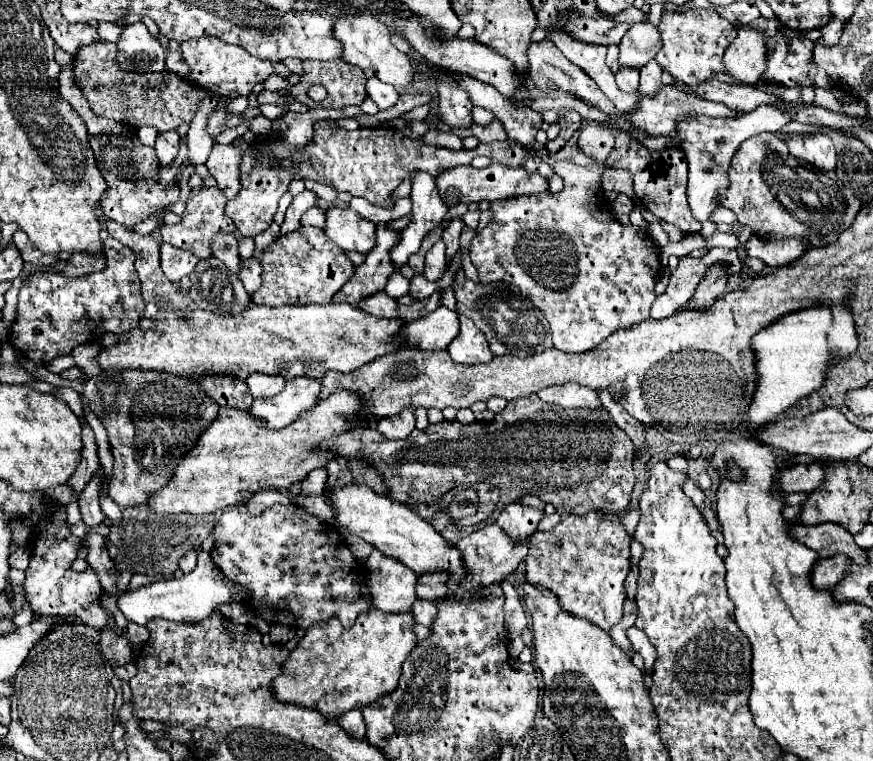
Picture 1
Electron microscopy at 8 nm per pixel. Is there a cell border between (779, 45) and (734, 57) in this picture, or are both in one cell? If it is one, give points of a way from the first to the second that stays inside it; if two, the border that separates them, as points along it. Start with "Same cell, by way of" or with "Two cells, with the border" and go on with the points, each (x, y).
Two cells, with the border (750, 24), (764, 31), (766, 43), (770, 48), (768, 66), (763, 76), (761, 76), (761, 80)

